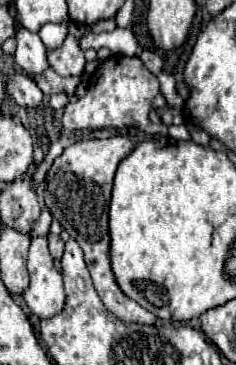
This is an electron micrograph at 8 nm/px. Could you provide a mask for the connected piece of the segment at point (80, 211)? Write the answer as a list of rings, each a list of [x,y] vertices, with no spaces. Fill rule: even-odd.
[[[112,136],[112,138],[86,138],[70,144],[52,164],[46,174],[46,192],[44,202],[50,208],[52,216],[62,224],[64,230],[80,244],[84,252],[84,260],[94,280],[94,288],[104,302],[104,306],[126,324],[156,324],[156,316],[148,310],[142,310],[138,302],[126,298],[118,284],[114,282],[114,274],[110,270],[110,236],[108,236],[108,206],[112,194],[114,172],[122,158],[132,152],[134,144],[128,136]]]

